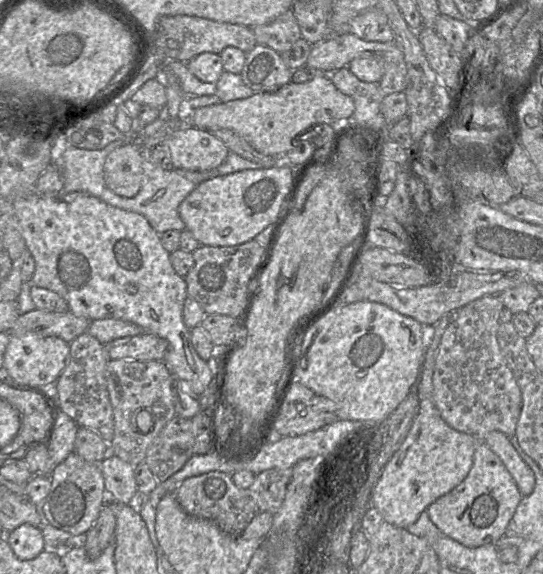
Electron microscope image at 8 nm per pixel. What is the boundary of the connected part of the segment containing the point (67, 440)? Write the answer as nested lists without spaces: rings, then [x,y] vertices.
[[[63,415],[49,440],[44,444],[55,465],[60,464],[70,453],[74,452],[74,442],[78,428],[79,425],[76,422]]]

